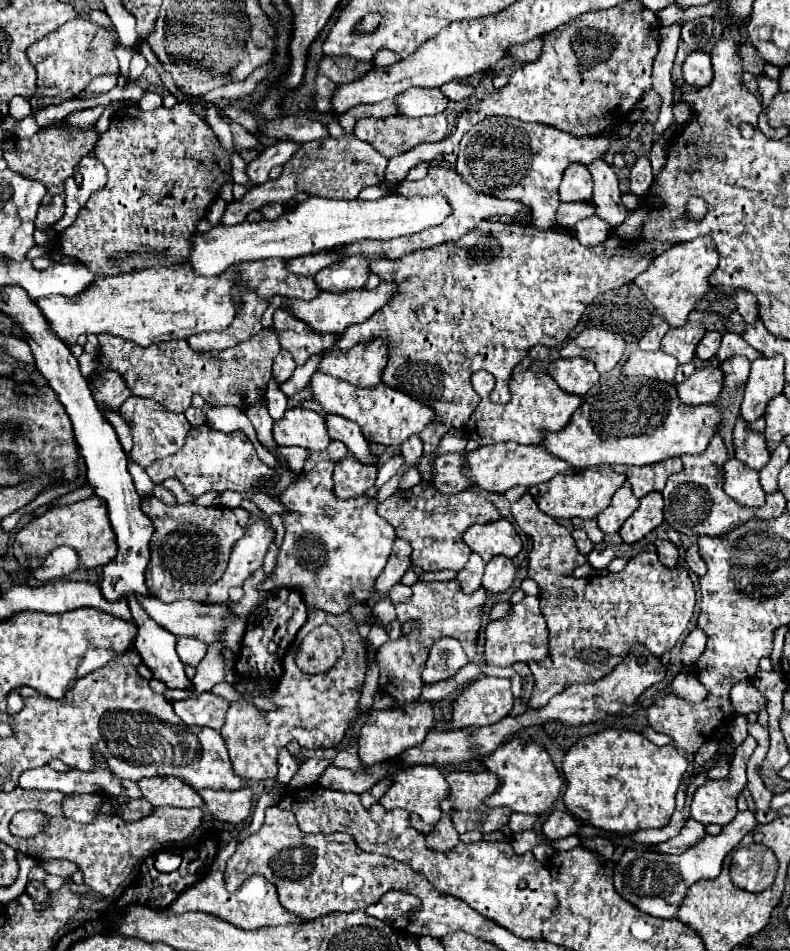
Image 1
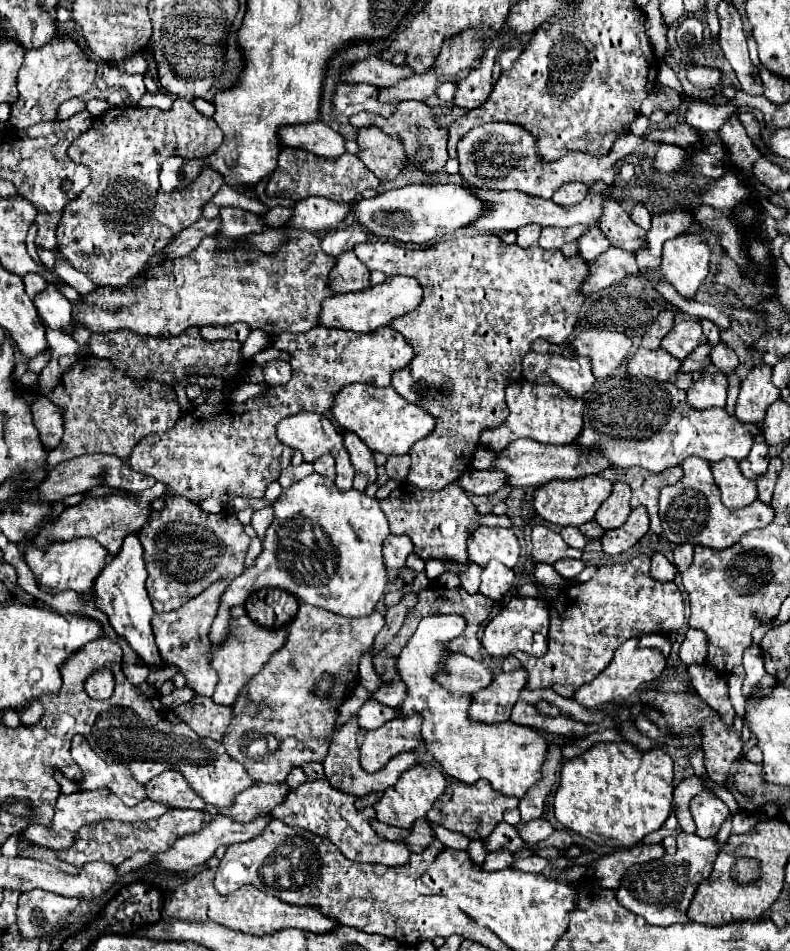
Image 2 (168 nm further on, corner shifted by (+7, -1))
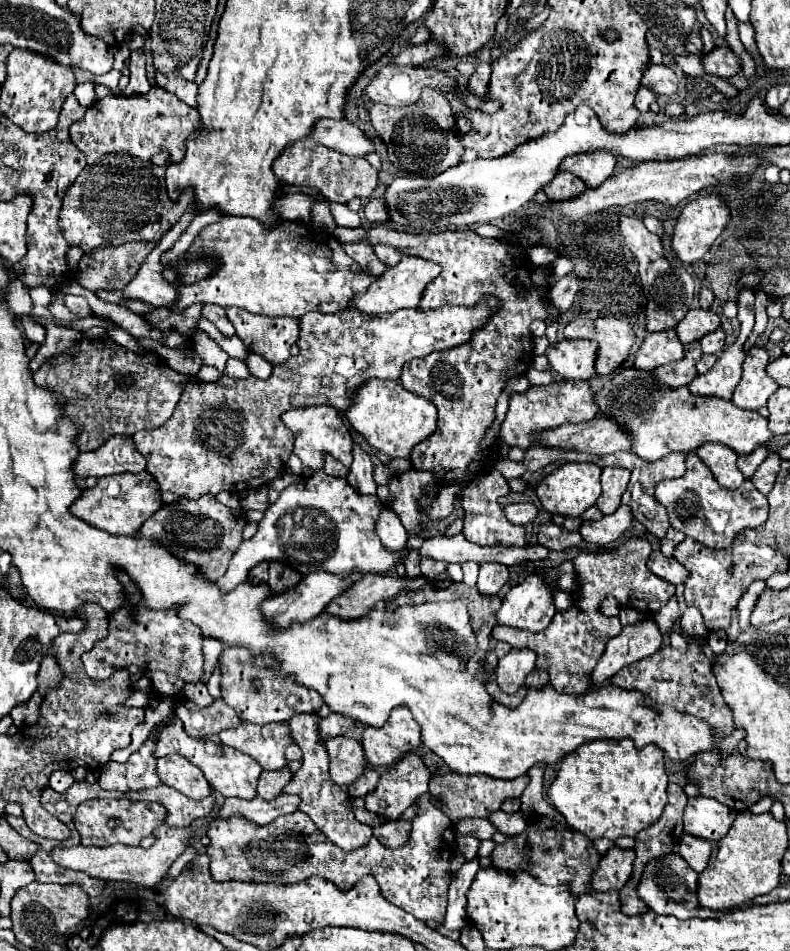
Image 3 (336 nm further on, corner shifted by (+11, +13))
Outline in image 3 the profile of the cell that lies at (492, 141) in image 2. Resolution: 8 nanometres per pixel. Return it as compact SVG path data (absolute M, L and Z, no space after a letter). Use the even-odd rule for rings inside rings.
M579 153L573 157L567 157L561 163L561 171L575 173L579 179L585 181L587 187L599 187L601 181L611 177L615 169L617 159L611 153Z

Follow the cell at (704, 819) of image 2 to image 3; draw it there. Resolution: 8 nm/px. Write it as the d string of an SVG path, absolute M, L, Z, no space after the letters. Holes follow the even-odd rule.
M697 795L697 797L691 797L685 807L683 825L687 833L717 843L733 825L735 817L737 813L721 805L717 799Z

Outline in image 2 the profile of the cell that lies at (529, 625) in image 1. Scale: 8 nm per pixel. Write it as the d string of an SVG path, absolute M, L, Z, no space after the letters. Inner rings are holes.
M513 597L497 617L489 621L483 631L483 647L493 655L511 655L523 651L533 657L543 657L547 651L547 631L549 631L549 611L547 603L533 597Z

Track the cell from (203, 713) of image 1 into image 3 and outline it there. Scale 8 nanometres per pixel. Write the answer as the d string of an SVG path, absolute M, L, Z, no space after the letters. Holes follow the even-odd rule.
M215 699L209 707L197 707L191 701L181 701L175 707L175 715L183 721L191 737L215 735L223 729L239 725L241 721L237 713L223 699Z

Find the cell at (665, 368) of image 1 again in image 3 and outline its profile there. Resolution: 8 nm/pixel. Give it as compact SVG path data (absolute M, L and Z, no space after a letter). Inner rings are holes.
M673 329L649 333L635 355L635 369L653 371L659 365L677 361L681 357L683 357L683 345L675 337Z

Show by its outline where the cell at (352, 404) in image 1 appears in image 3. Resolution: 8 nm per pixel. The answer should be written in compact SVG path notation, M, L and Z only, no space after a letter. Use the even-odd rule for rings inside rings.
M371 379L359 385L351 407L345 411L347 421L355 427L371 447L389 457L409 457L413 445L429 437L437 429L437 409L431 401L407 391L399 381Z

